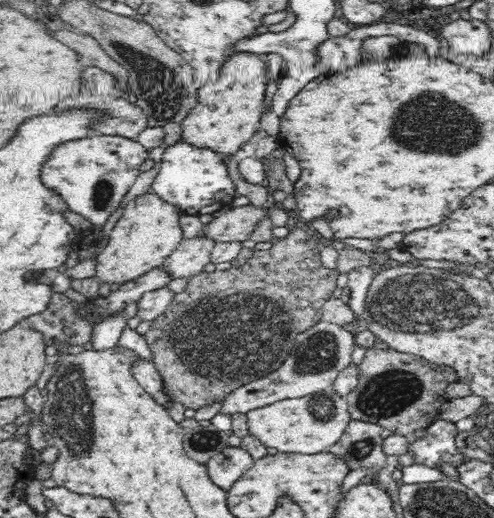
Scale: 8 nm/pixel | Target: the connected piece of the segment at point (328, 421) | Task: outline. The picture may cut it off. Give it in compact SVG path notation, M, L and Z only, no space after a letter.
M328 389L307 394L301 398L287 398L275 404L247 412L249 432L255 433L267 447L275 447L281 452L313 454L327 450L339 442L352 420L349 403L345 395Z

